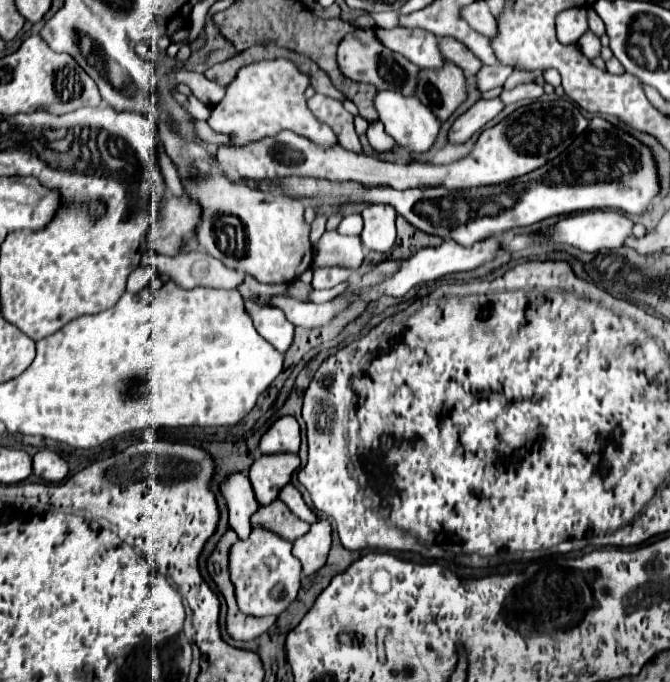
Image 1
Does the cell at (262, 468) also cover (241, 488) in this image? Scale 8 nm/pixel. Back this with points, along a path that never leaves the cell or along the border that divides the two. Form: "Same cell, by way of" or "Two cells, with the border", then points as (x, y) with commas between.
Two cells, with the border (247, 473), (253, 491), (255, 492), (255, 497), (257, 498), (257, 501), (259, 502), (260, 506)

